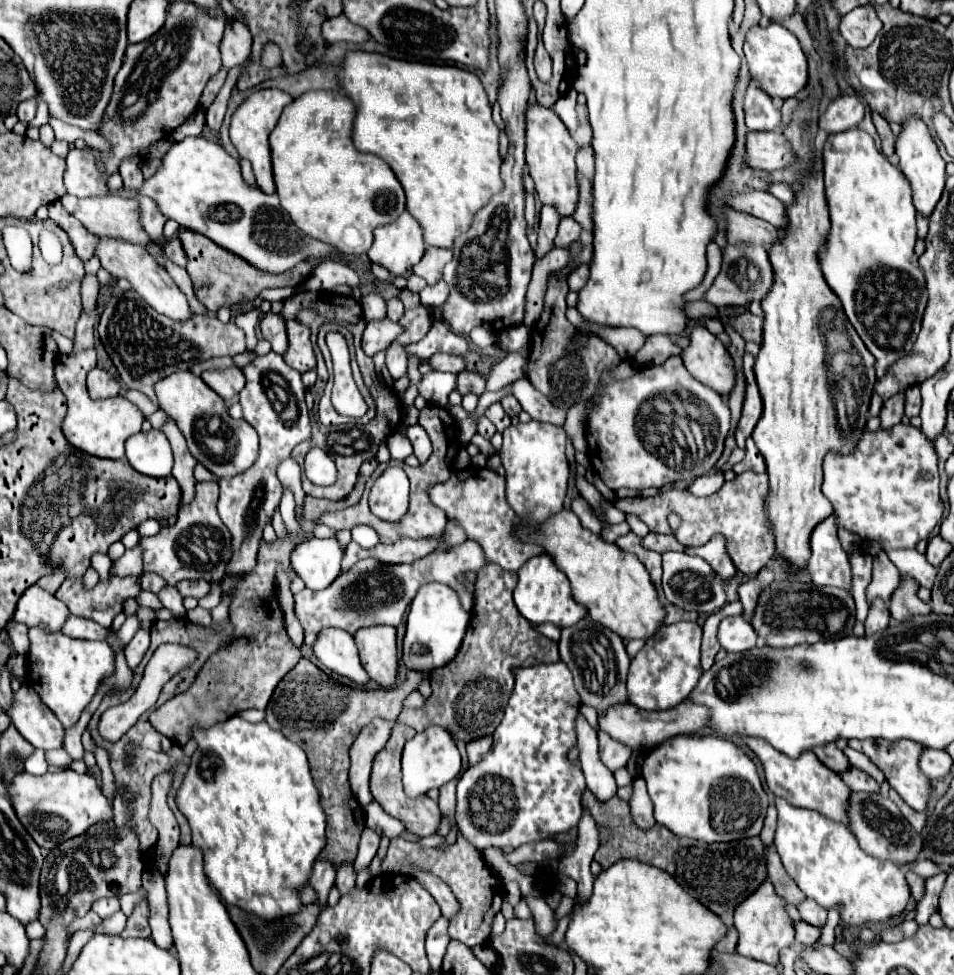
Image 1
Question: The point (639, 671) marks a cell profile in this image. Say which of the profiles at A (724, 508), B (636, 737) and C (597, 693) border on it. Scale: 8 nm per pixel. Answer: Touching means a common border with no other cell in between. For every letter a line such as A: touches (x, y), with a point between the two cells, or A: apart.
A: apart
B: touches (656, 710)
C: touches (626, 680)

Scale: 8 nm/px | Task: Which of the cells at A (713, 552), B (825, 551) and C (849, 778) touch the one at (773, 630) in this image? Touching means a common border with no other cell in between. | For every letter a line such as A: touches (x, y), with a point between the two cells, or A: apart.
A: apart
B: touches (831, 586)
C: apart

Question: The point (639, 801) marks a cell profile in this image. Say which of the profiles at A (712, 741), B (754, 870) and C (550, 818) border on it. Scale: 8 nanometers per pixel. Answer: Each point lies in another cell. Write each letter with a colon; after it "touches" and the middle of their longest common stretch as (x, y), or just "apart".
A: touches (649, 798)
B: touches (634, 822)
C: apart

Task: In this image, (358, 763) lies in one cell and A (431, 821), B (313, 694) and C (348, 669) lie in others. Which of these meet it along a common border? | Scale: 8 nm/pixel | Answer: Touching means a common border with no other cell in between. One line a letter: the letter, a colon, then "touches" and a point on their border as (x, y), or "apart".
A: touches (373, 759)
B: touches (349, 758)
C: apart

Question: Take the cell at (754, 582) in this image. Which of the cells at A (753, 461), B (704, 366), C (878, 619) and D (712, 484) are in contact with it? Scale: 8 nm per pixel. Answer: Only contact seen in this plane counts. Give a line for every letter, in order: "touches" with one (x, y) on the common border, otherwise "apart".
A: apart
B: apart
C: apart
D: apart

